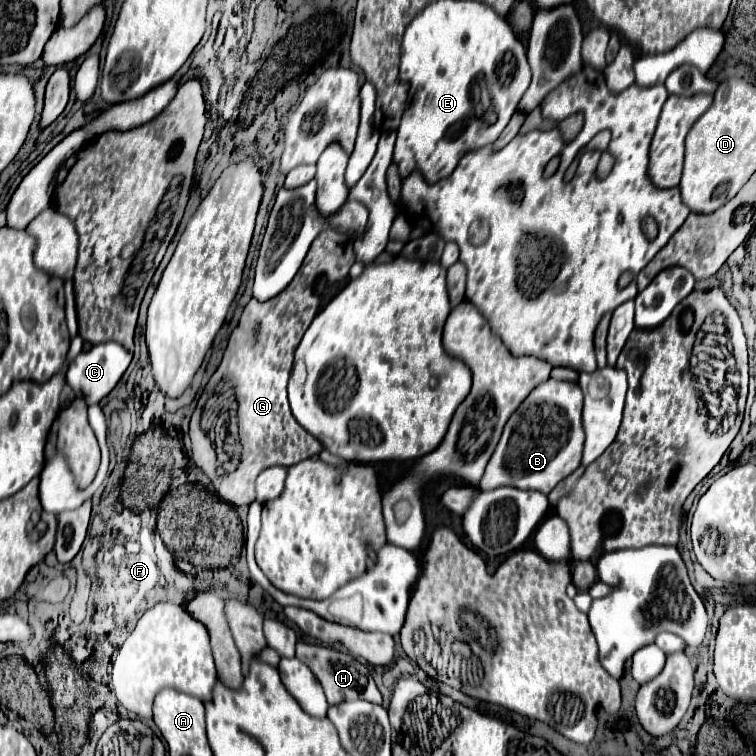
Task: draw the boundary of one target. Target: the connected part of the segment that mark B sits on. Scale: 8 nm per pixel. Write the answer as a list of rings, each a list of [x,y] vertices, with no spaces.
[[[549,378],[539,384],[509,418],[497,450],[479,482],[479,488],[493,490],[499,486],[513,486],[549,494],[581,464],[585,444],[581,408],[583,394],[577,382]]]

